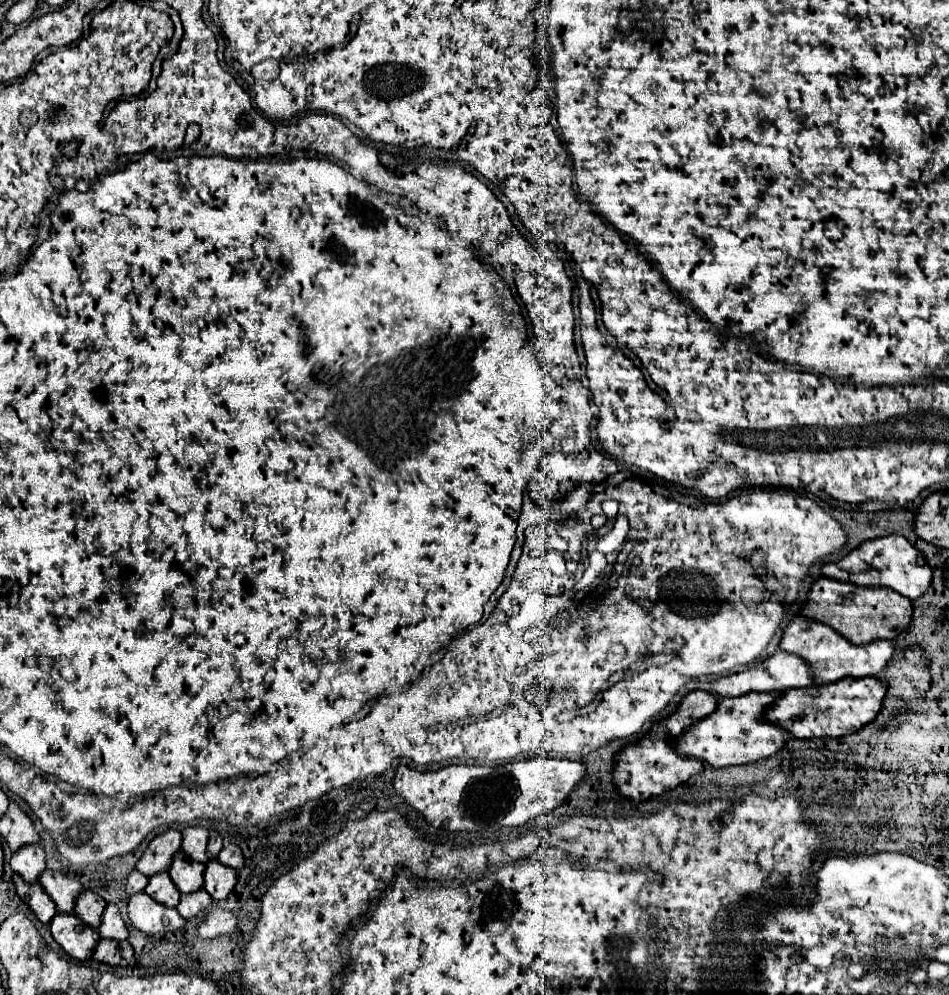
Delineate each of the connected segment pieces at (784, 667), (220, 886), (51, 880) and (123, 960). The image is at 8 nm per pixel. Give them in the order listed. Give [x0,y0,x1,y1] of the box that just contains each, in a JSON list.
[[711,651,813,697],[203,859,237,899],[39,869,81,913],[93,939,135,967]]

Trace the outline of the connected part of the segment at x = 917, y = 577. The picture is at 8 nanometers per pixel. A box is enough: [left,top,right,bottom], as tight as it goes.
[823,535,933,601]

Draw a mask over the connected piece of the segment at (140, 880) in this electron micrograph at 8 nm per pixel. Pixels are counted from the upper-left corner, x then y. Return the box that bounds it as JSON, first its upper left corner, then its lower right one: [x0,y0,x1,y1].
[125,869,149,895]

